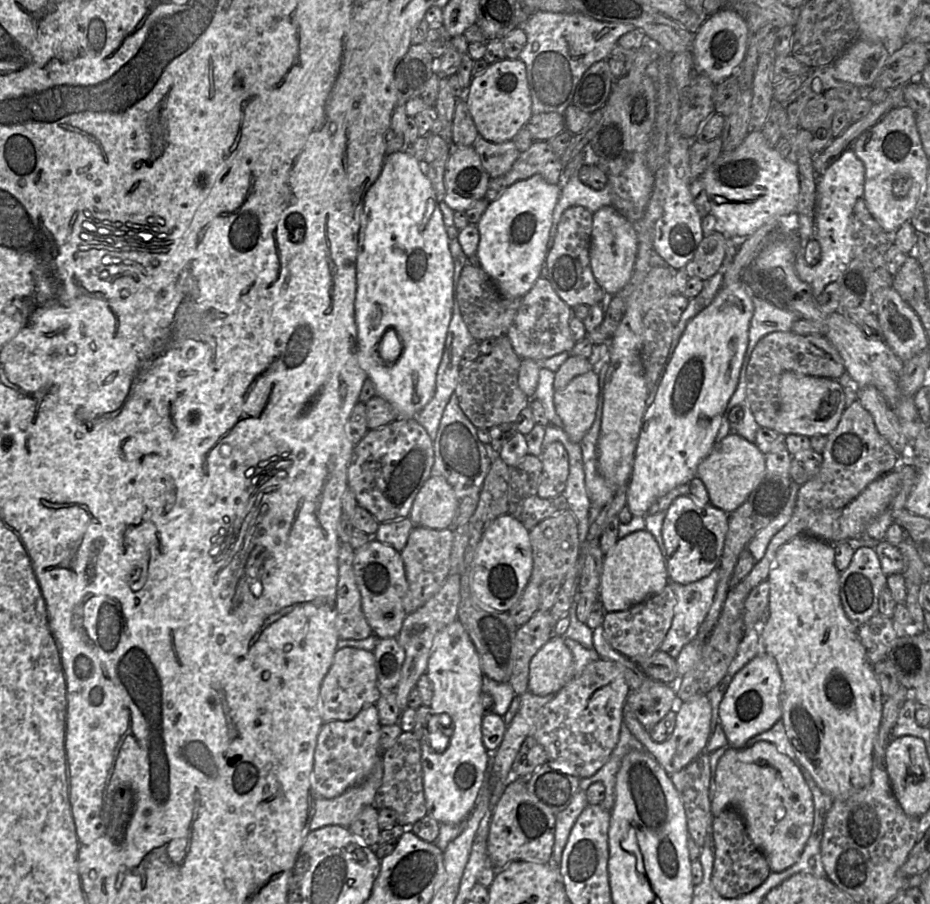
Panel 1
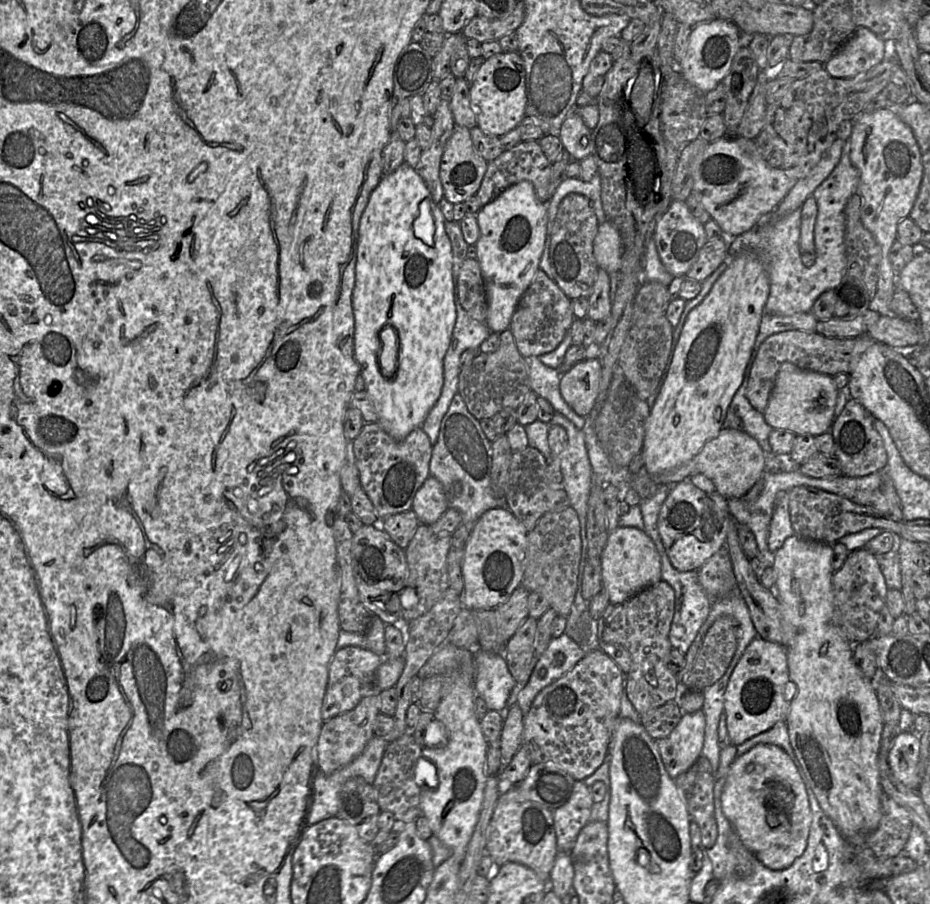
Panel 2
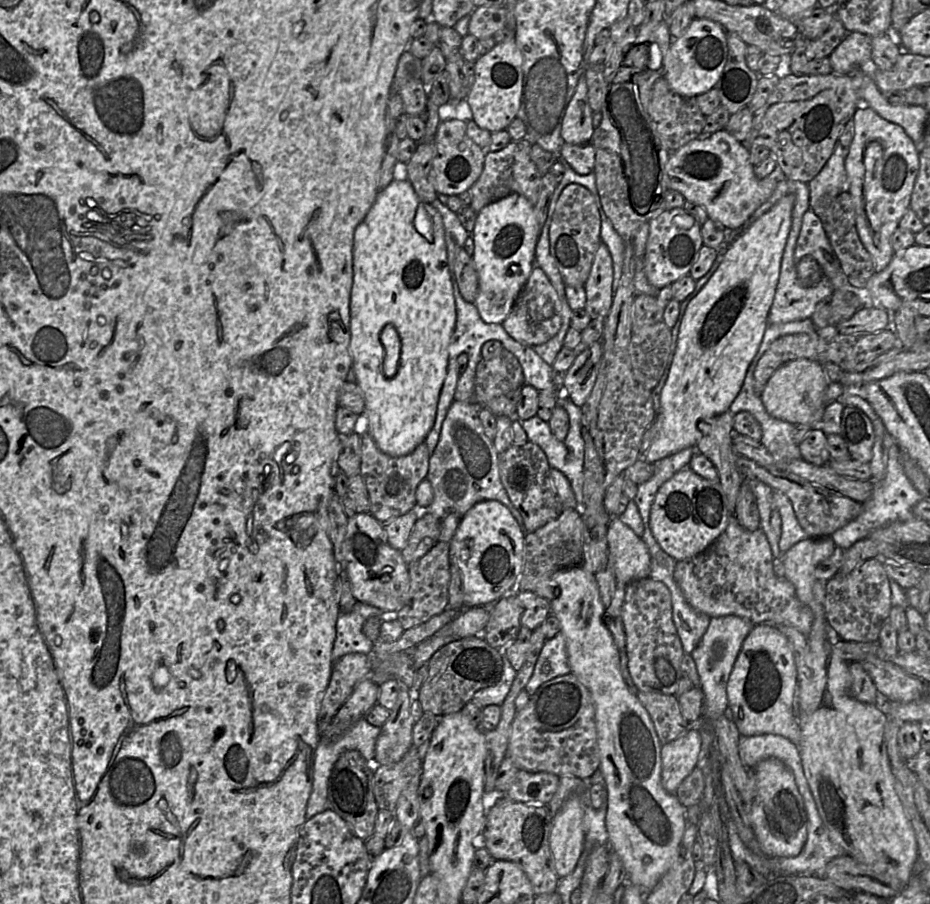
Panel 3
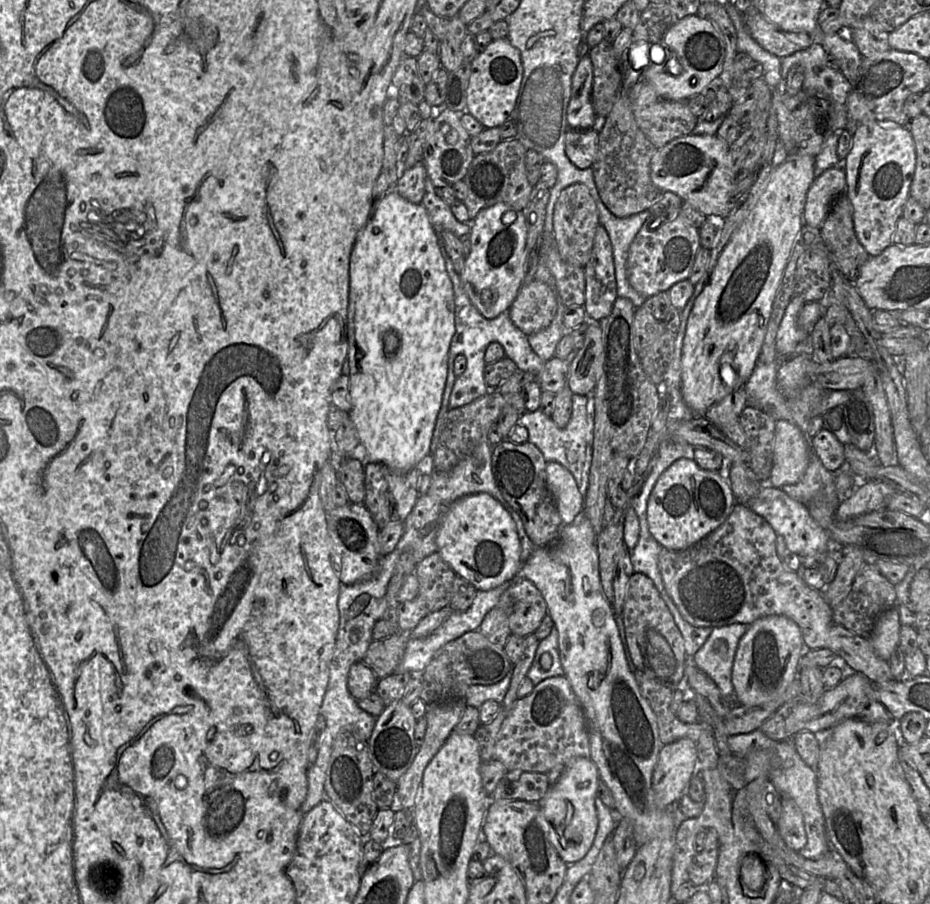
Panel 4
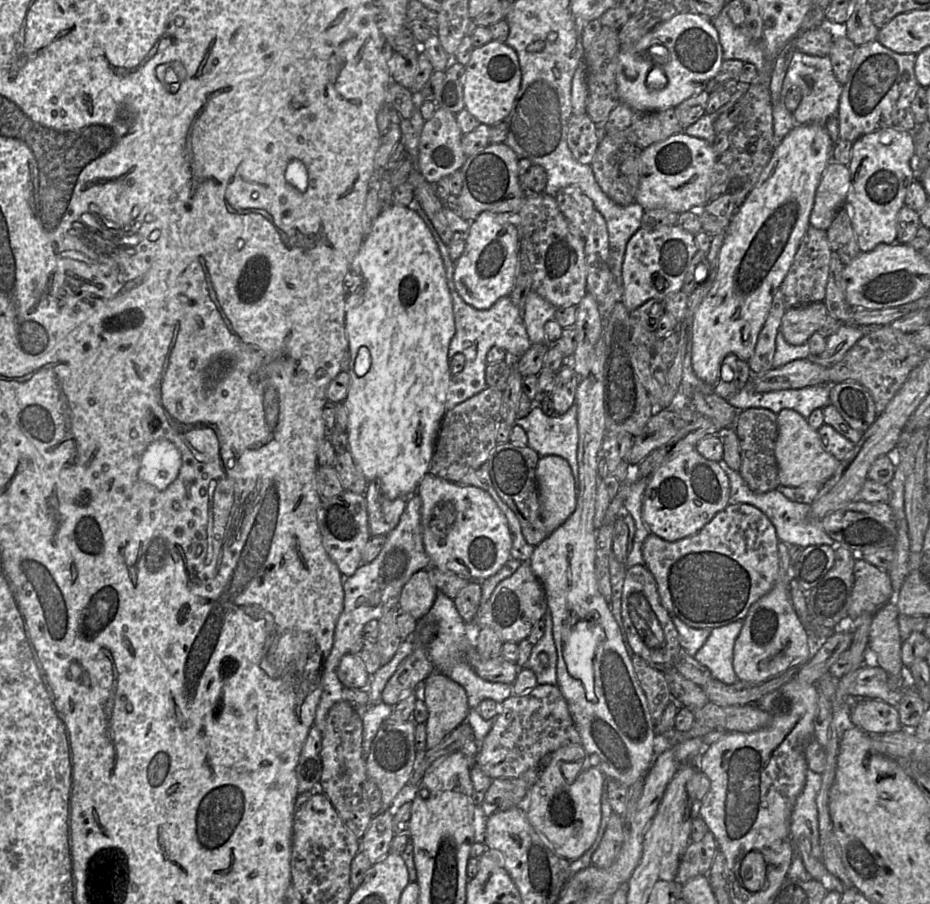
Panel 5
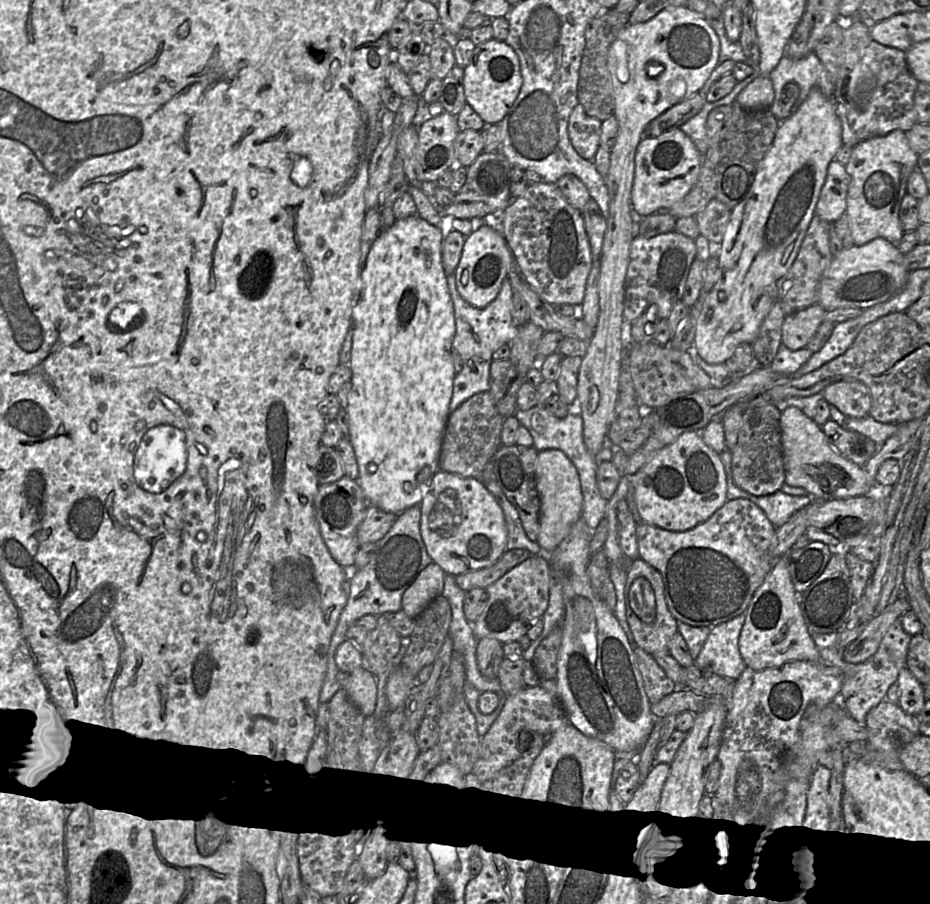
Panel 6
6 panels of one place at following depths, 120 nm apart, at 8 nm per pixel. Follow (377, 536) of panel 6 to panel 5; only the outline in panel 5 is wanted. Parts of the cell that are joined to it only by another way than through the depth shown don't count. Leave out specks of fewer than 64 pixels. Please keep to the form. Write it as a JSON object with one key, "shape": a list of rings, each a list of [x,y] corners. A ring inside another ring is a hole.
{"shape":[[[368,482],[364,493],[371,537],[387,535],[399,523],[408,498],[386,498],[376,482]]]}

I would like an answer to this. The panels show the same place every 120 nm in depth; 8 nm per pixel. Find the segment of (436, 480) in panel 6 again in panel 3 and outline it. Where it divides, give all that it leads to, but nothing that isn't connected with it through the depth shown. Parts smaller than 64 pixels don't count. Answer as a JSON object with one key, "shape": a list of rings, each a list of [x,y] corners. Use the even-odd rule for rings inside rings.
{"shape":[[[497,500],[476,503],[461,519],[449,542],[450,564],[456,564],[464,586],[463,608],[493,605],[518,582],[525,533],[506,506]]]}

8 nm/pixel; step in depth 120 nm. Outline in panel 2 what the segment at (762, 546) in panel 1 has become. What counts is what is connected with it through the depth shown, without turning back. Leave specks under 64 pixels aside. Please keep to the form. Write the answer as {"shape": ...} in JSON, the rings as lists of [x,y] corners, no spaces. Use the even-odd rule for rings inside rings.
{"shape":[[[780,491],[776,500],[778,503],[773,508],[767,539],[768,548],[774,555],[784,541],[795,534],[790,520],[788,492]]]}

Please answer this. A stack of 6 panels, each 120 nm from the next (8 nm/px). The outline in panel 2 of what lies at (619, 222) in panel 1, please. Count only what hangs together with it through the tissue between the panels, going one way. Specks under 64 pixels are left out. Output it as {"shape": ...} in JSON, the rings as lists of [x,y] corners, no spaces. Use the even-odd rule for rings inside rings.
{"shape":[[[609,221],[599,224],[593,242],[593,255],[599,268],[609,275],[618,273],[622,266],[623,244],[617,228]]]}

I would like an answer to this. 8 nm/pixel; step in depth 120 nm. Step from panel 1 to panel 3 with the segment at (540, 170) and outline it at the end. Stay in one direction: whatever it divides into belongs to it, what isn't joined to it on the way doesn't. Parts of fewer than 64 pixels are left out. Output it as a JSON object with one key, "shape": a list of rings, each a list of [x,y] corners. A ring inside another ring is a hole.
{"shape":[[[526,139],[511,141],[505,148],[485,155],[480,177],[469,189],[472,201],[470,207],[478,213],[484,206],[512,193],[524,196],[535,205],[540,191],[541,178],[536,165],[530,157],[531,143]]]}

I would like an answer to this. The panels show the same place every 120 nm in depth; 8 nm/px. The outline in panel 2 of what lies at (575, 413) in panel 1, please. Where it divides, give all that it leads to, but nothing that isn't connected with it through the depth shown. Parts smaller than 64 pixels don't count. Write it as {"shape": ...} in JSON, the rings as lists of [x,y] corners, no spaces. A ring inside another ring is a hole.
{"shape":[[[584,359],[561,371],[559,389],[569,407],[579,416],[586,417],[599,395],[601,367],[598,359]]]}

